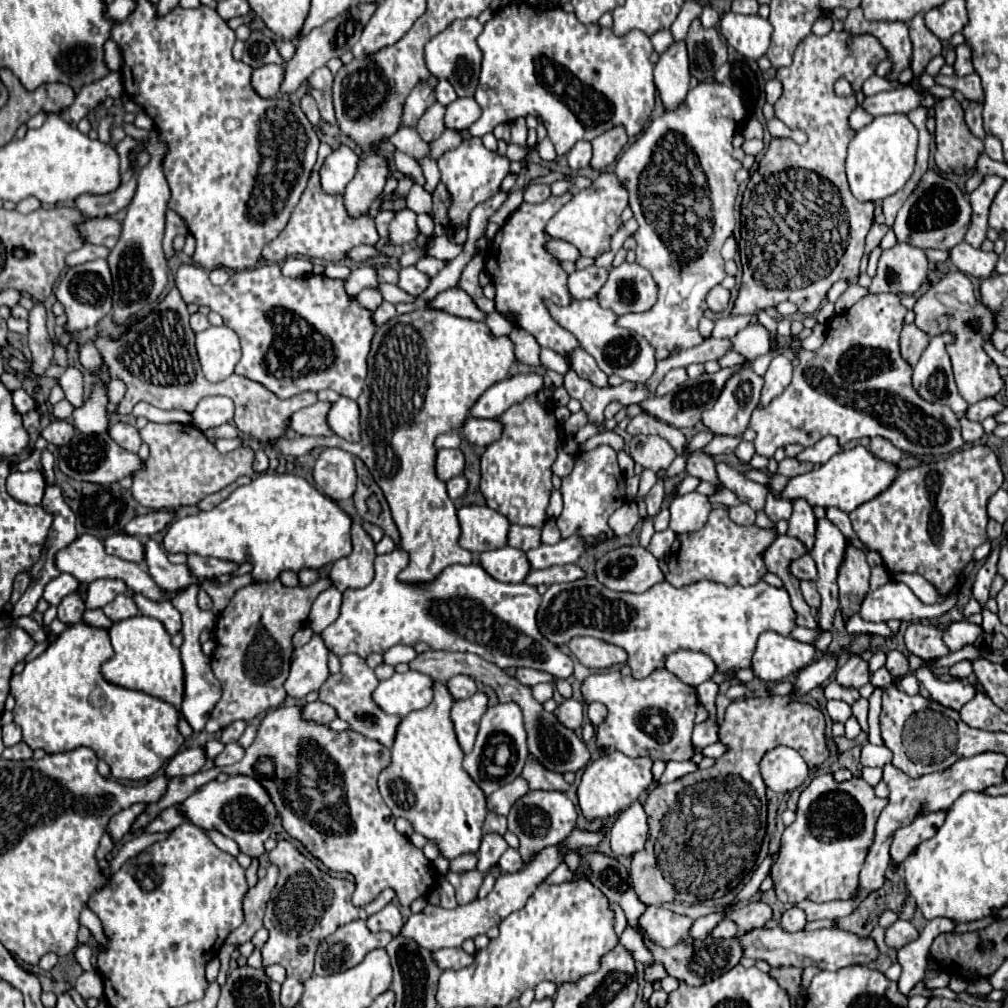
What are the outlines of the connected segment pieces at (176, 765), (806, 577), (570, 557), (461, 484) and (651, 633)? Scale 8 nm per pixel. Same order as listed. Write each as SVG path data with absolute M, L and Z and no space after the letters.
M202 747L196 749L184 749L180 753L176 753L168 765L166 765L166 775L176 777L176 775L192 775L196 771L200 771L206 763L206 755L202 753Z
M804 553L802 557L794 559L790 563L790 573L798 579L798 581L814 581L816 579L816 563L812 561L810 553Z
M568 537L554 545L540 545L536 549L530 549L530 551L526 551L526 557L528 557L528 563L532 569L546 569L552 565L576 563L578 557L584 553L586 543L598 543L598 541L596 539L584 541L580 537Z
M458 475L458 477L450 479L446 485L448 485L448 495L450 495L452 499L462 497L462 495L466 493L466 487L468 487L468 483L466 483L466 479L464 479L462 475Z
M584 577L566 585L548 587L538 609L538 627L542 629L542 635L554 645L564 645L578 635L590 635L606 643L618 645L628 653L628 665L632 669L632 675L636 679L646 679L654 669L662 667L666 655L678 649L708 653L714 659L718 671L736 671L750 667L758 635L770 629L778 631L780 635L790 635L790 631L796 627L796 611L790 605L790 595L786 587L772 587L766 581L758 581L750 587L726 587L714 581L696 581L684 587L672 587L668 581L662 581L644 593L616 593L598 583L596 577Z

